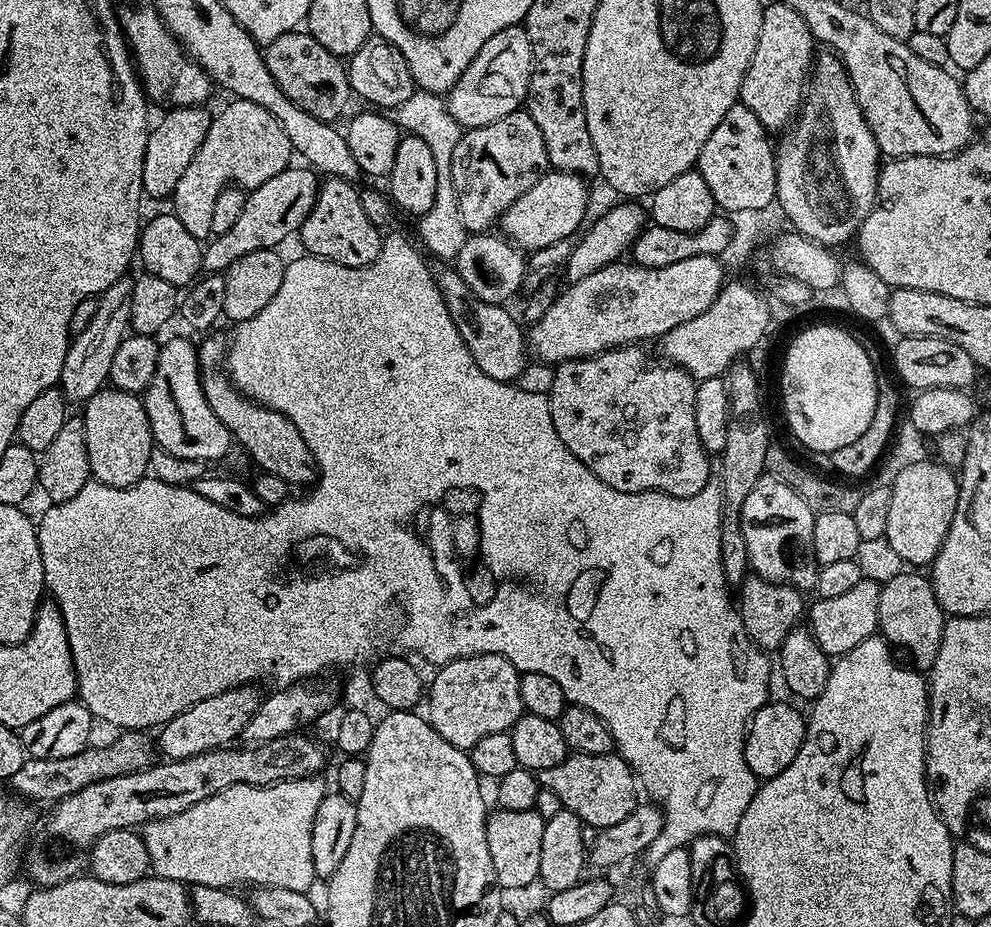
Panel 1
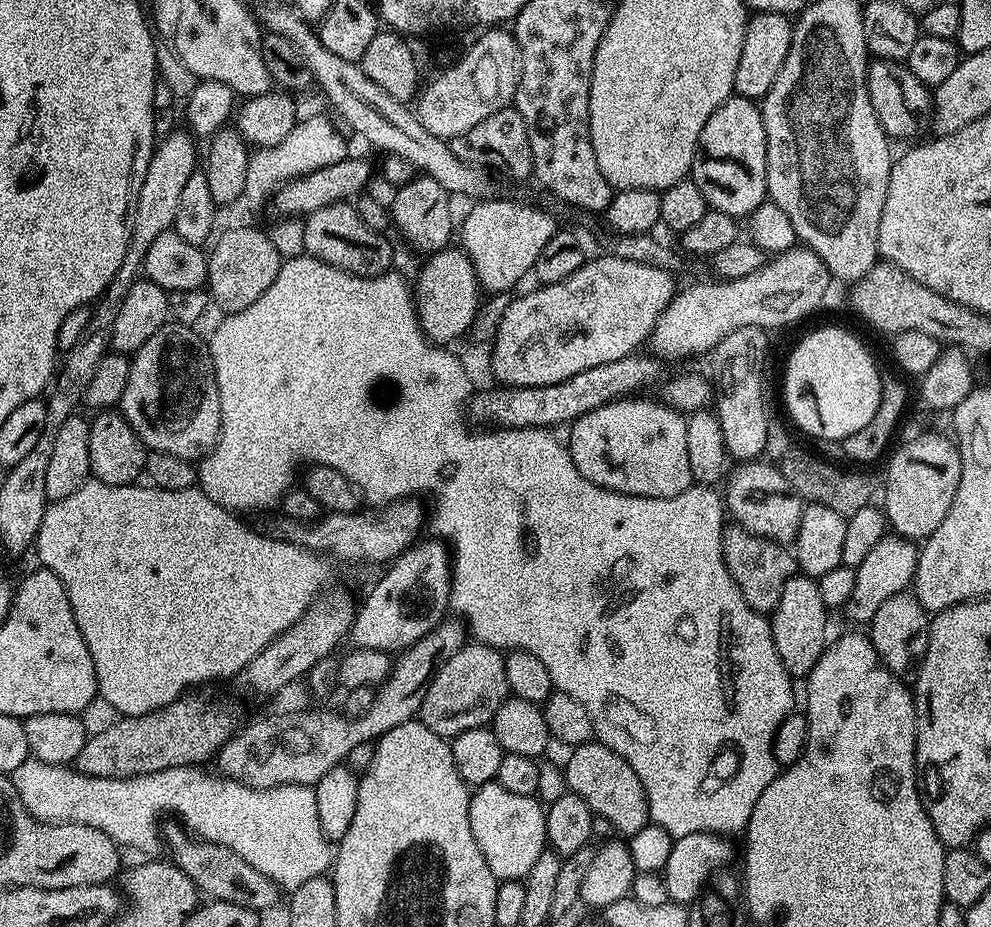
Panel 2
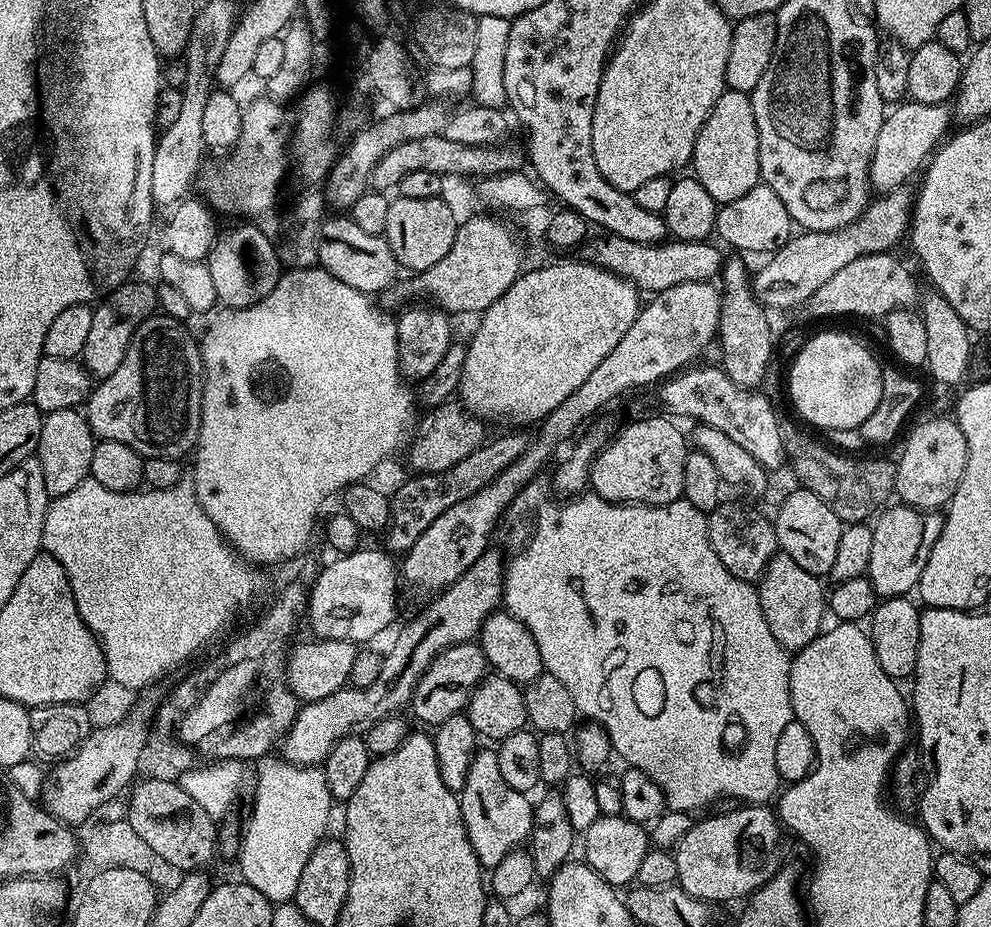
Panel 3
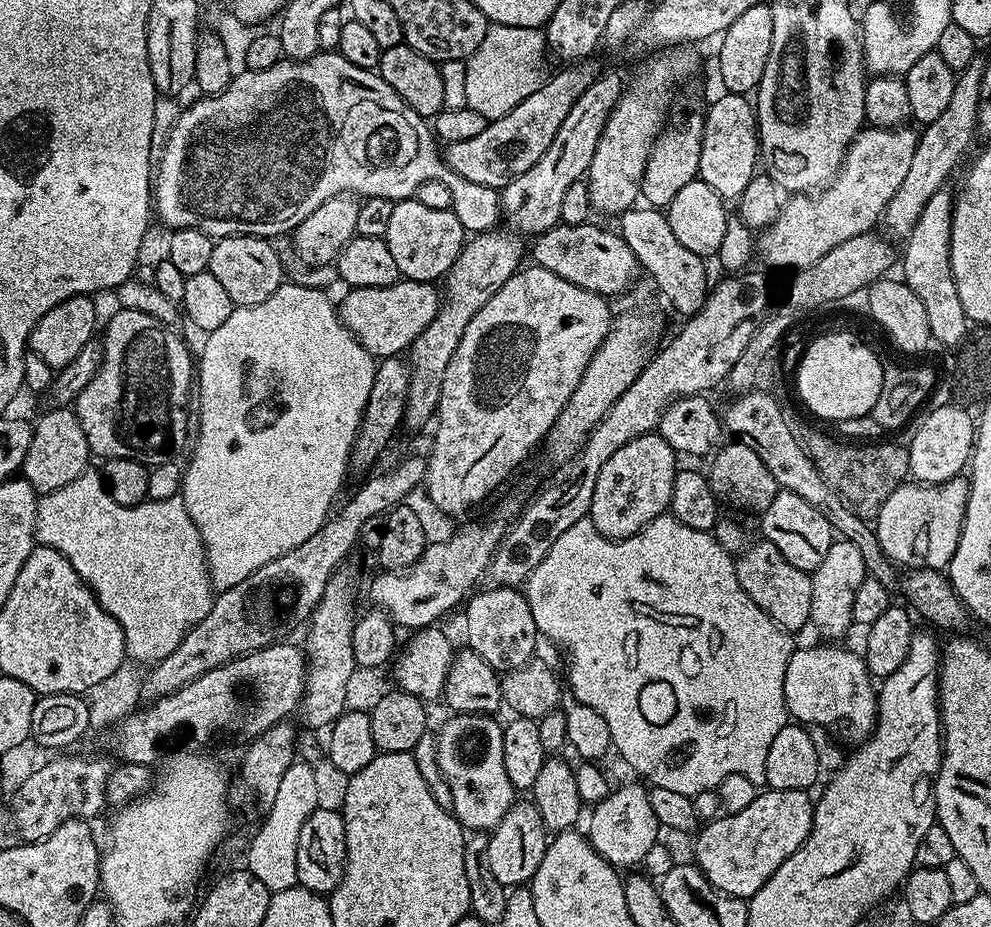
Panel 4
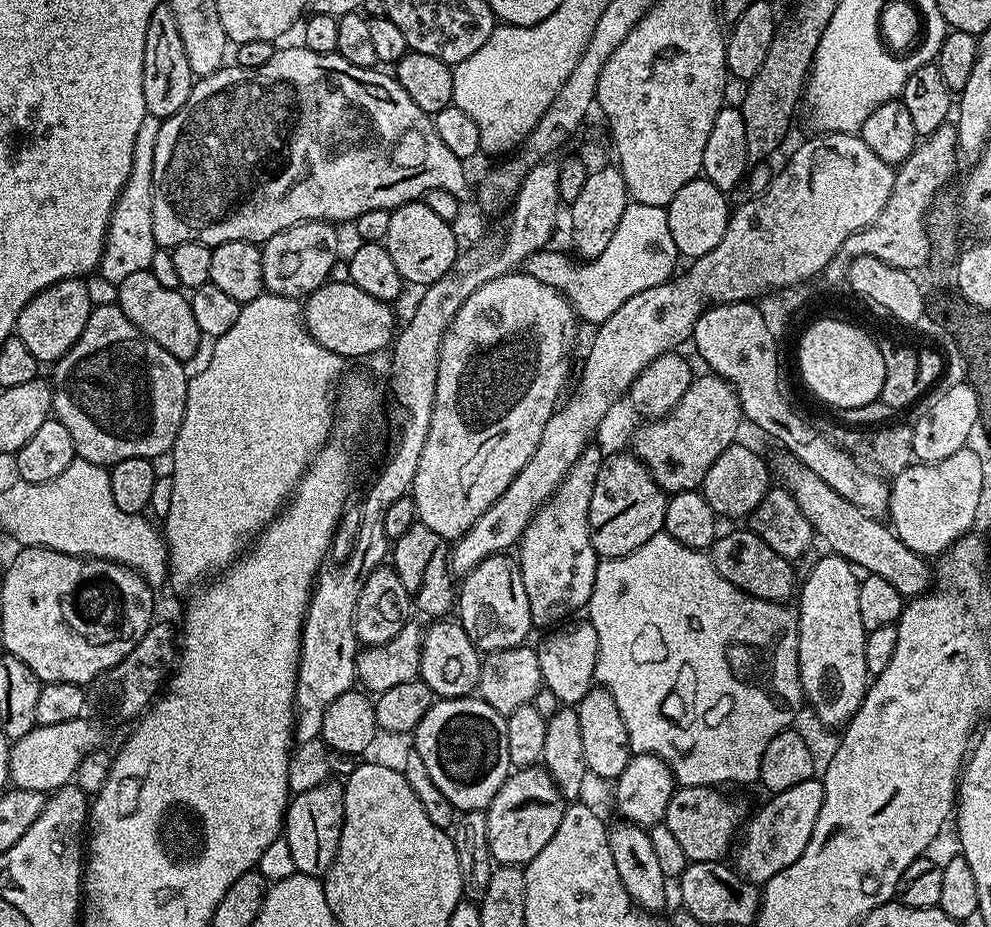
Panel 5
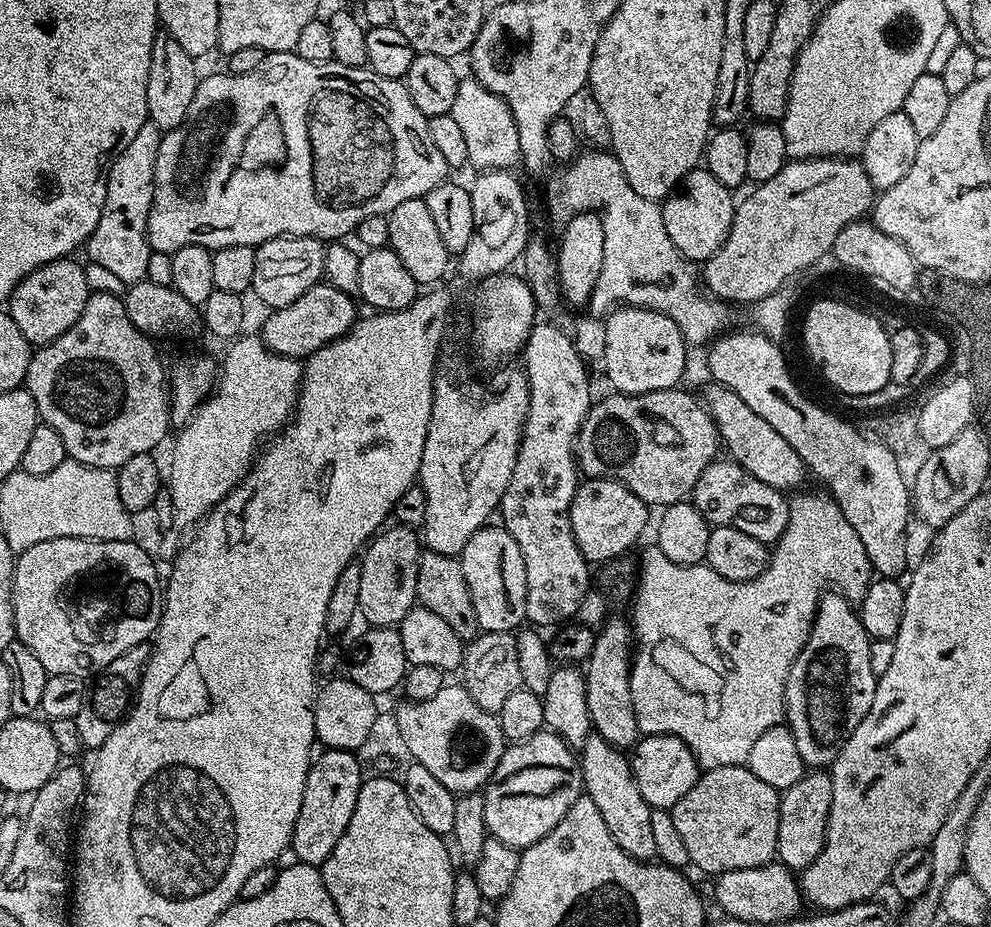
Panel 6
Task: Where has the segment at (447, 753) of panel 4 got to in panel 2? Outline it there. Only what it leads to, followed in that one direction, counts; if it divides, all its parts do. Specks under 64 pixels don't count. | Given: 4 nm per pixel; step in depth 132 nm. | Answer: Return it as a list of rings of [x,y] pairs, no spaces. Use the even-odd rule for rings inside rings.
[[[498,783],[479,785],[470,795],[470,834],[490,866],[497,882],[523,881],[530,874],[530,866],[546,851],[546,808],[536,796],[510,794],[506,786]]]

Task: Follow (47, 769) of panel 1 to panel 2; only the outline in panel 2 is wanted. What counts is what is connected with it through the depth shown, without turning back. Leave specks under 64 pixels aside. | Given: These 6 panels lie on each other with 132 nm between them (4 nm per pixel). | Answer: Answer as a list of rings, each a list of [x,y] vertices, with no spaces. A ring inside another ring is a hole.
[[[200,694],[185,695],[150,714],[120,716],[108,730],[85,739],[82,750],[74,761],[75,770],[82,775],[92,775],[98,779],[124,779],[134,775],[152,774],[171,767],[200,766],[205,763],[203,760],[208,760],[211,756],[213,759],[222,745],[238,731],[238,723],[236,724],[230,709],[223,708],[220,704],[211,704],[210,701],[196,695]]]

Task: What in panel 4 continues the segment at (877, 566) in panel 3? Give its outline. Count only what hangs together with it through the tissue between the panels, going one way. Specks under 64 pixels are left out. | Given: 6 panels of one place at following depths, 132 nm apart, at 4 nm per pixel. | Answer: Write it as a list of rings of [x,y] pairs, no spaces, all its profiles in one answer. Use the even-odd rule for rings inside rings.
[[[963,475],[950,478],[941,484],[921,484],[919,482],[905,482],[882,502],[880,512],[874,518],[874,529],[877,534],[881,550],[892,560],[892,563],[904,570],[913,568],[947,569],[954,558],[954,550],[958,550],[958,538],[962,534],[962,526],[966,518],[968,505],[969,481]]]

